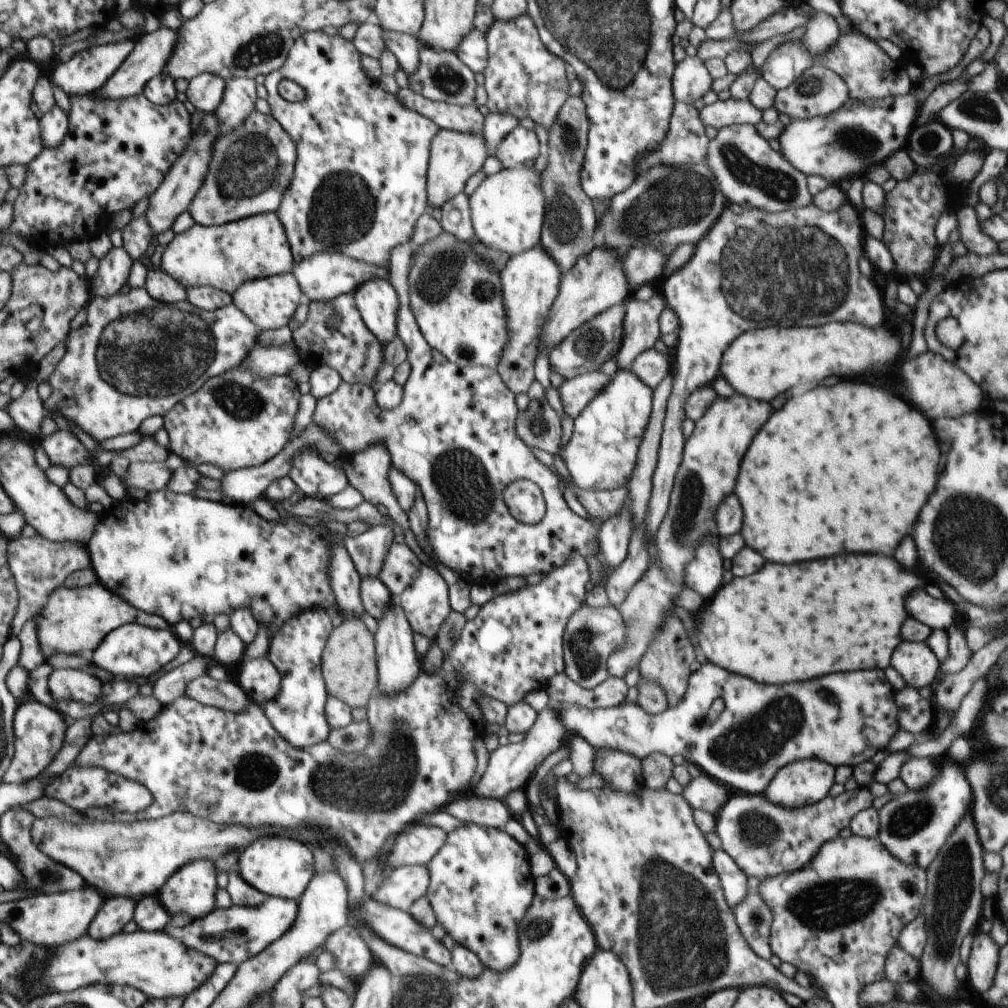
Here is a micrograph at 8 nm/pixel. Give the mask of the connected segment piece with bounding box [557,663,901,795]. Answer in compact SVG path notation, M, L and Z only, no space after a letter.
M712 663L703 664L697 672L690 674L688 690L682 702L665 713L648 715L641 706L628 702L599 709L560 703L557 710L560 711L566 730L576 732L596 750L620 750L639 759L652 753L662 753L670 758L682 754L686 763L696 764L706 775L728 784L730 788L753 795L762 795L781 769L799 760L820 760L830 763L830 766L850 768L872 760L876 750L888 746L896 736L901 712L897 696L894 696L890 682L886 682L886 674L882 669L828 674L826 678L816 678L814 682L766 686Z

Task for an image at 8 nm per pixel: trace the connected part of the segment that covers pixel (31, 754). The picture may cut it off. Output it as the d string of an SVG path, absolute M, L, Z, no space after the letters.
M33 697L22 701L15 718L17 753L14 757L13 765L10 767L9 772L6 773L5 783L26 784L26 782L42 776L66 746L70 723L65 713L42 704L42 702Z

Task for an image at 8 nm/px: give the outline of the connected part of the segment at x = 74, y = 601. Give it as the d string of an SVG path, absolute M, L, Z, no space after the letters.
M100 580L86 587L58 588L46 608L35 619L38 620L40 644L48 659L54 654L90 656L104 644L110 634L130 623L142 623L162 630L174 628L169 619L140 610Z

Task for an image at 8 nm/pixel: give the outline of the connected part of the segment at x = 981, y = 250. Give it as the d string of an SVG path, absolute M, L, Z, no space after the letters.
M964 203L958 208L956 214L960 240L963 241L968 252L978 256L990 256L990 254L999 252L998 243L990 238L990 235L981 231L974 207Z

